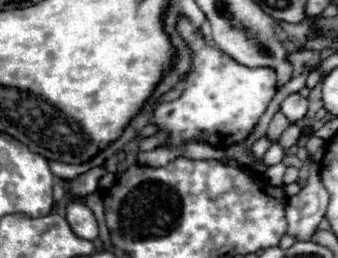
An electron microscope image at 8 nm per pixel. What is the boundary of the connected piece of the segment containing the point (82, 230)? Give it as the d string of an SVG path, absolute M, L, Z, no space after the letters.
M71 200L67 204L67 222L71 226L71 230L85 240L95 240L99 236L99 228L97 228L97 220L93 216L93 212L81 202L81 200Z

